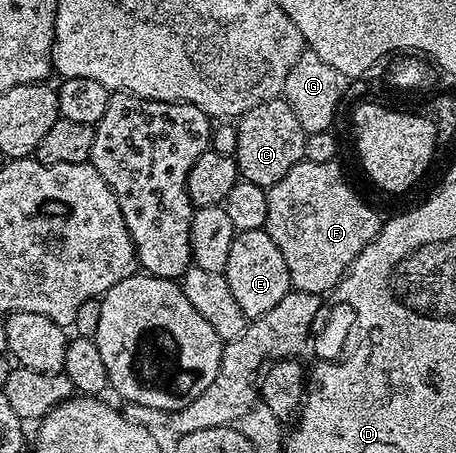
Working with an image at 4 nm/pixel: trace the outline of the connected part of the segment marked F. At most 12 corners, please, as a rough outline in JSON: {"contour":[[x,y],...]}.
{"contour":[[337,160],[267,190],[290,285],[332,293],[382,217]]}

